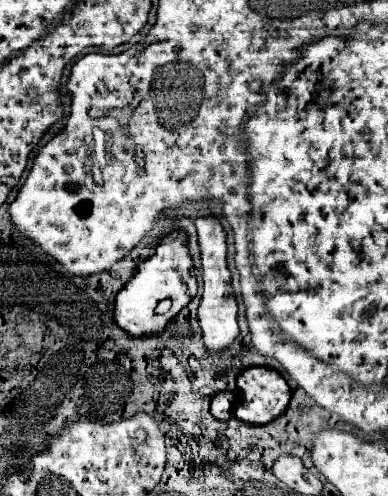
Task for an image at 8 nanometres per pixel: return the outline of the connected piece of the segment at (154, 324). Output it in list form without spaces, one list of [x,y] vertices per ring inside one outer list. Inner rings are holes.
[[[174,232],[164,236],[162,244],[156,248],[156,254],[142,262],[136,270],[136,276],[118,292],[116,296],[116,310],[114,310],[114,320],[116,324],[132,338],[144,338],[144,336],[156,336],[162,334],[176,318],[176,314],[188,306],[188,302],[196,296],[196,278],[192,272],[192,260],[186,248],[186,234],[184,232]],[[170,298],[172,306],[168,312],[158,314],[156,306],[160,300]]]

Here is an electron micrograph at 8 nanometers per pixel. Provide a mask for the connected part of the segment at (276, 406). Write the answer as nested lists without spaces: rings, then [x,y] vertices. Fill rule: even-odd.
[[[248,368],[238,376],[234,416],[246,424],[264,426],[284,414],[292,398],[286,380],[272,368]]]

